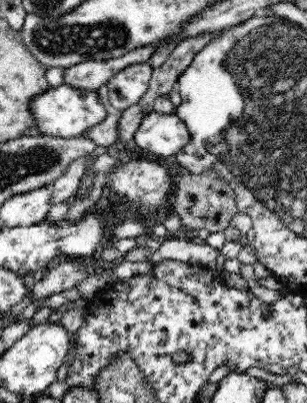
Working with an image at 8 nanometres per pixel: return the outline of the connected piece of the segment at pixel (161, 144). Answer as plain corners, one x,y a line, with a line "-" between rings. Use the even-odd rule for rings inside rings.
152,111
143,117
134,140
142,149
148,149
157,156
170,157
189,145
191,136
175,113
165,115

